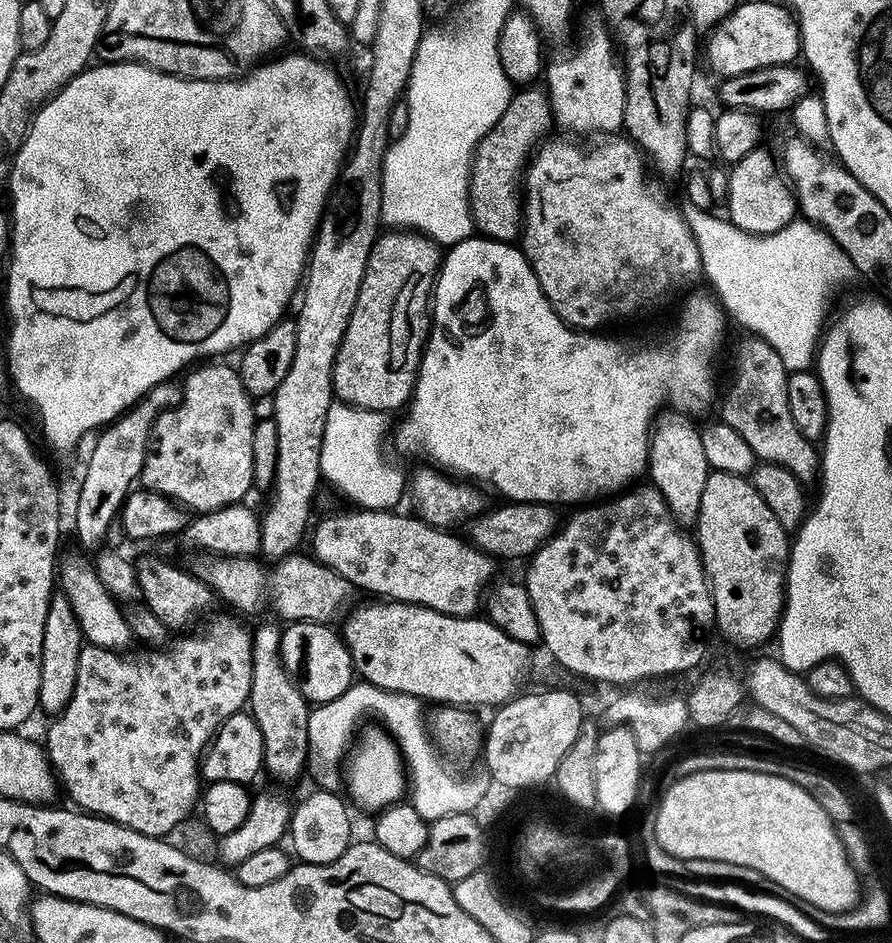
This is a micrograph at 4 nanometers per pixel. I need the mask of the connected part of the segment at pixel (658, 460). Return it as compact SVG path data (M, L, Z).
M680 414L661 415L655 421L648 441L648 467L646 476L651 487L658 489L672 517L681 526L692 526L702 506L702 494L706 491L709 474L705 451L702 446L701 429L695 428L691 419Z

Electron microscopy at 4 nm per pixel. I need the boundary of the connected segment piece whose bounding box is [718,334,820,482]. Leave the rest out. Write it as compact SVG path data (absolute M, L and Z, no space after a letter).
M751 334L745 335L745 340L736 344L736 353L732 356L732 377L728 380L728 389L723 389L720 404L719 419L733 427L745 439L745 442L753 450L757 461L766 464L777 464L783 468L789 468L802 482L815 481L820 470L820 452L817 445L807 440L798 430L794 422L794 414L790 414L790 402L788 401L788 377L790 375L784 367L782 358L765 340Z

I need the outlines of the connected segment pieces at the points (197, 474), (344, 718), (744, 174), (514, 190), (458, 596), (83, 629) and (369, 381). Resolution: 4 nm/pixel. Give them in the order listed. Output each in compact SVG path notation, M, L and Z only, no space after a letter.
M208 362L203 366L193 367L183 377L185 380L182 380L179 404L175 408L165 409L157 416L154 435L150 440L154 449L154 460L156 456L156 464L160 467L156 472L155 491L167 496L169 500L175 500L192 514L213 512L241 503L245 499L244 495L254 488L253 437L258 421L257 414L252 413L254 400L242 386L239 371L220 363L224 362Z
M355 681L347 688L346 693L339 695L333 702L315 705L309 709L310 719L307 727L308 767L307 773L312 776L321 791L337 793L342 786L342 756L338 746L347 744L352 730L358 720L365 715L380 718L383 727L396 741L404 757L408 773L408 796L418 814L426 821L433 821L458 813L471 813L481 797L485 795L491 777L481 773L462 780L452 776L449 765L432 743L427 730L423 703L419 697L401 692L384 691L372 683Z
M757 146L750 154L735 161L728 172L727 219L738 230L749 232L751 236L769 236L782 230L797 215L796 193L792 191L787 179L778 167L778 160Z
M527 85L512 95L502 118L480 137L472 156L468 200L475 231L487 239L504 243L517 241L523 229L523 205L520 195L523 173L535 148L553 127L552 107L547 91L539 85Z
M351 510L328 516L311 533L315 559L330 570L342 574L353 589L373 592L373 597L387 598L402 604L421 604L442 614L470 616L481 607L482 597L489 587L492 576L493 557L473 546L467 539L459 540L451 531L435 528L434 525L412 516L399 516L399 511L374 512Z
M68 556L58 564L58 588L70 602L74 610L74 618L80 627L81 637L88 644L99 648L124 650L128 643L133 643L134 637L121 612L117 599L107 592L99 581L93 561L87 556Z
M388 230L377 236L376 245L370 250L370 258L366 262L366 274L362 278L362 286L358 290L358 298L354 302L354 310L350 314L350 322L346 326L346 334L340 343L338 358L334 362L332 371L332 391L337 401L351 404L354 408L365 408L371 412L391 414L395 408L403 409L411 401L412 391L416 388L416 376L420 372L420 359L424 357L424 346L428 342L430 331L430 301L432 289L436 282L436 275L440 272L442 259L441 245L424 236L420 232L411 230Z

